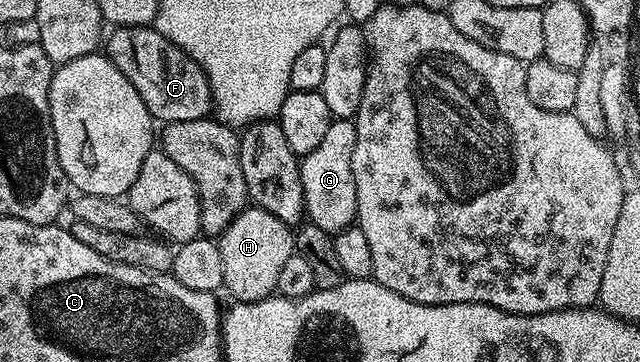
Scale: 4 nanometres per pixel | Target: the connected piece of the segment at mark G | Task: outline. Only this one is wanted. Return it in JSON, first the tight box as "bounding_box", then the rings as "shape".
{"bounding_box":[298,118,358,234],"shape":[[[334,118],[324,133],[324,142],[301,157],[298,165],[300,186],[304,186],[305,219],[331,234],[343,232],[358,219],[356,182],[352,178],[352,150],[355,146],[356,126],[353,119]]]}

